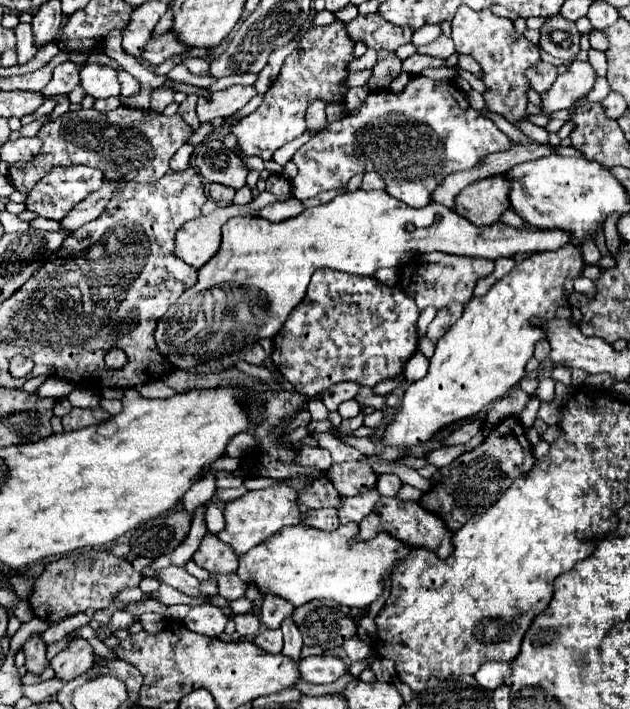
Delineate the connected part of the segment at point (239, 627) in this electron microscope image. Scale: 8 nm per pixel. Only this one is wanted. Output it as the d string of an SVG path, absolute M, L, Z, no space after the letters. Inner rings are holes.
M234 614L232 620L236 622L236 632L242 638L254 638L254 634L260 628L260 622L258 622L258 618L254 614Z

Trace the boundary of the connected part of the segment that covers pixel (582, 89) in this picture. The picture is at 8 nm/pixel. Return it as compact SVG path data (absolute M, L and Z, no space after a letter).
M574 60L564 74L556 78L552 88L542 96L542 110L544 114L550 114L554 110L570 108L576 100L584 98L596 82L596 72L590 62Z

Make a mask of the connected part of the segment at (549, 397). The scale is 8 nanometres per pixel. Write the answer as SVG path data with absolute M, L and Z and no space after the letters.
M552 378L540 380L540 386L538 386L538 390L536 390L536 396L538 396L542 402L552 402L552 400L554 400L554 380L552 380Z

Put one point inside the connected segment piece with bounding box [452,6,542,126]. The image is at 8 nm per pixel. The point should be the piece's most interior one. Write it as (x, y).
(504, 55)

